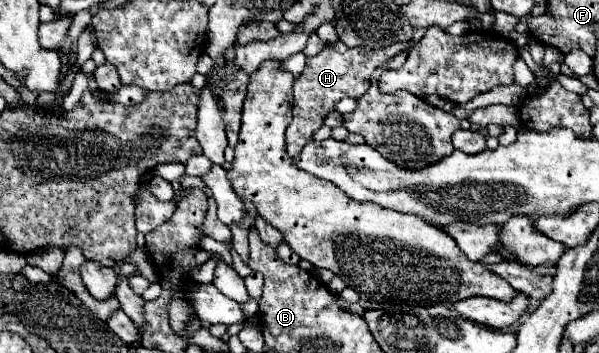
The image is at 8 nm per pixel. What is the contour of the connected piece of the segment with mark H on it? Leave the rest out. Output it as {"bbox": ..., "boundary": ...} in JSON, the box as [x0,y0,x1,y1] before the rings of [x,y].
{"bbox":[287,42,415,158],"boundary":[[[343,42],[325,46],[317,56],[307,58],[307,66],[301,72],[301,76],[293,84],[293,122],[287,128],[287,154],[293,158],[299,154],[299,150],[311,140],[313,132],[319,130],[323,124],[323,118],[327,112],[333,110],[335,102],[341,100],[343,96],[363,96],[367,92],[369,80],[377,66],[383,66],[387,60],[391,60],[397,52],[407,50],[415,46],[415,42],[405,42],[405,44],[391,44],[387,48],[347,48]]]}

